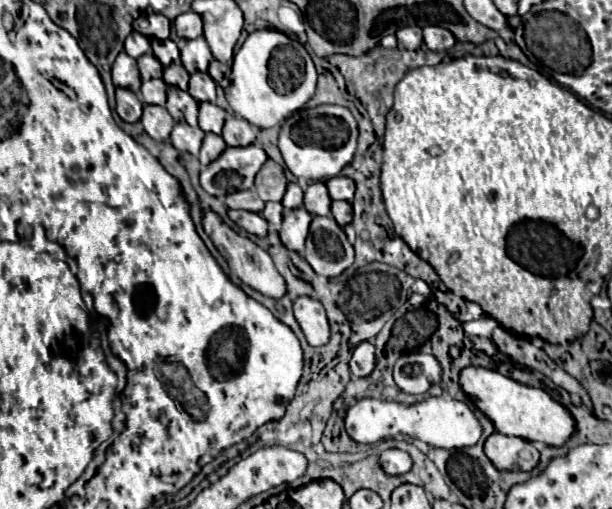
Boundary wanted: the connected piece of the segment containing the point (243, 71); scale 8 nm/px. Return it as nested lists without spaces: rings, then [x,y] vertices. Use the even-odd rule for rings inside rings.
[[[254,31],[234,55],[230,91],[226,95],[234,113],[256,127],[280,125],[290,113],[302,109],[316,89],[316,69],[308,51],[282,33]]]

